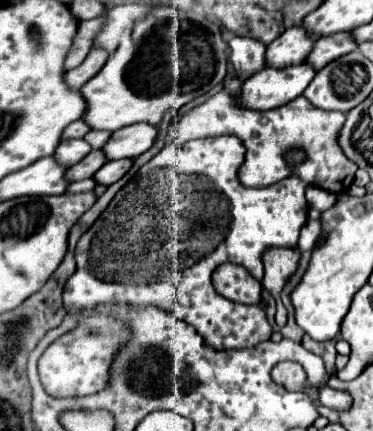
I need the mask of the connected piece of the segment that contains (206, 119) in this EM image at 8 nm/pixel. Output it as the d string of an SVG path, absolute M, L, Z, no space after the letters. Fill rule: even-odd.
M219 91L213 97L209 97L205 103L177 117L167 143L175 143L181 147L189 139L231 133L231 135L237 135L243 141L245 149L249 151L247 161L243 161L239 169L239 181L245 187L267 187L289 177L291 173L297 173L305 183L339 195L343 193L343 183L345 183L345 191L349 189L357 171L357 165L349 157L345 157L337 141L343 123L345 123L343 113L323 111L311 105L303 95L277 109L251 111L251 109L235 107L233 95L227 91ZM289 147L307 149L307 161L297 165L297 169L291 169L283 159L283 153Z

